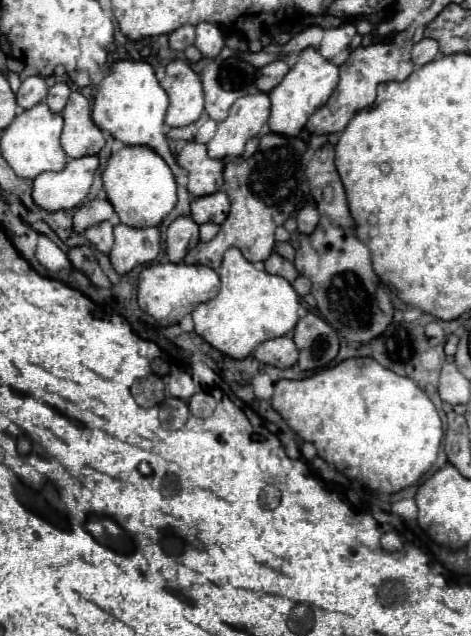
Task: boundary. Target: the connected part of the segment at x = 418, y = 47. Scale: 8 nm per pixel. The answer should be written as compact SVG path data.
M424 38L412 48L412 62L416 66L424 66L426 62L432 62L438 56L438 42L432 38Z

